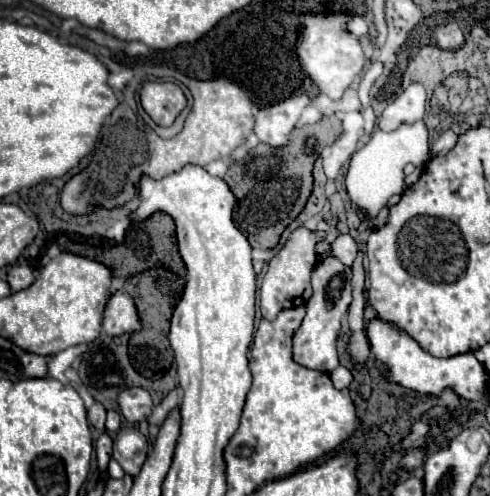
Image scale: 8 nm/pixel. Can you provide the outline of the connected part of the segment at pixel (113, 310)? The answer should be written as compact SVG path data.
M115 292L109 298L103 314L103 330L109 336L133 334L141 330L141 322L133 298L127 298L123 292Z

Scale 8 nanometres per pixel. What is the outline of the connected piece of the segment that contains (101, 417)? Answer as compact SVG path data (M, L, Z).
M95 402L91 406L91 410L87 410L87 418L93 426L105 426L105 408L103 408L103 404Z

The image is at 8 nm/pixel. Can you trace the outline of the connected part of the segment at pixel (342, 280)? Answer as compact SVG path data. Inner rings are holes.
M333 256L321 260L315 266L315 270L311 274L313 296L307 302L307 316L293 338L293 358L297 364L301 364L305 368L321 370L321 372L333 372L339 366L337 338L341 334L341 320L347 314L349 304L353 300L351 276L353 276L353 270L343 266L341 260L337 260Z

